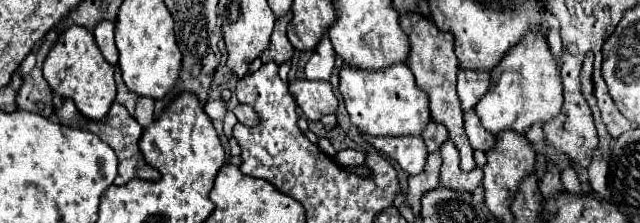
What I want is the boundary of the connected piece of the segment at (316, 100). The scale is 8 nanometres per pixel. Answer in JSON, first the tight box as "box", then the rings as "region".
{"box":[289,80,339,120],"region":[[[295,80],[289,84],[289,92],[309,120],[321,120],[323,116],[337,112],[339,100],[335,98],[329,82]]]}

